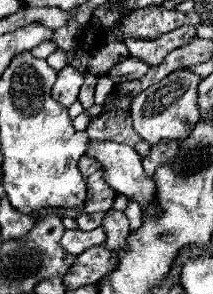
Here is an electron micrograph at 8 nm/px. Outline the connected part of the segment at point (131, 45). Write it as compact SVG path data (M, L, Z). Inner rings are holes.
M178 27L170 33L164 33L156 39L134 39L134 37L126 37L120 39L126 47L130 57L136 57L140 61L144 61L148 67L156 67L164 61L164 57L178 49L188 45L192 39L196 37L196 27Z

